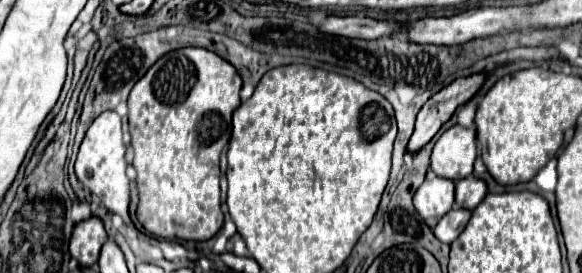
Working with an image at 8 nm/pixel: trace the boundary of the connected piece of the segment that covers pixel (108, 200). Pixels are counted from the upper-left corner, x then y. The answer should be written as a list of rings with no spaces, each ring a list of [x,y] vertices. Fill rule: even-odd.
[[[106,112],[98,116],[78,150],[76,158],[76,178],[82,186],[86,186],[92,194],[96,194],[102,204],[112,214],[120,214],[122,218],[128,216],[128,202],[130,202],[130,190],[128,190],[128,176],[126,176],[126,160],[124,160],[124,144],[122,144],[122,130],[120,130],[120,116],[116,112]]]

